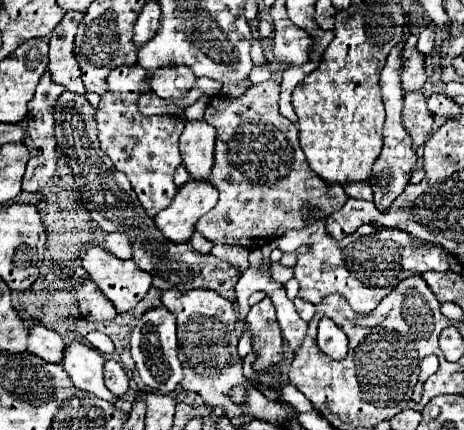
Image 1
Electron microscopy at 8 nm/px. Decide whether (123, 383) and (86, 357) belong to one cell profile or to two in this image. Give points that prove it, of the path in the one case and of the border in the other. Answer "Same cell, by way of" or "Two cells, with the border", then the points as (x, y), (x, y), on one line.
Two cells, with the border (107, 357), (103, 365), (104, 382), (107, 386), (107, 389), (109, 389), (111, 393), (114, 393), (118, 398)

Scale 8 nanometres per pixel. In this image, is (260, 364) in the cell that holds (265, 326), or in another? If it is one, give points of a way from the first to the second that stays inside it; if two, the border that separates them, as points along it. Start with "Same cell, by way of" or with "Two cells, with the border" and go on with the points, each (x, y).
Same cell, by way of (269, 345)

